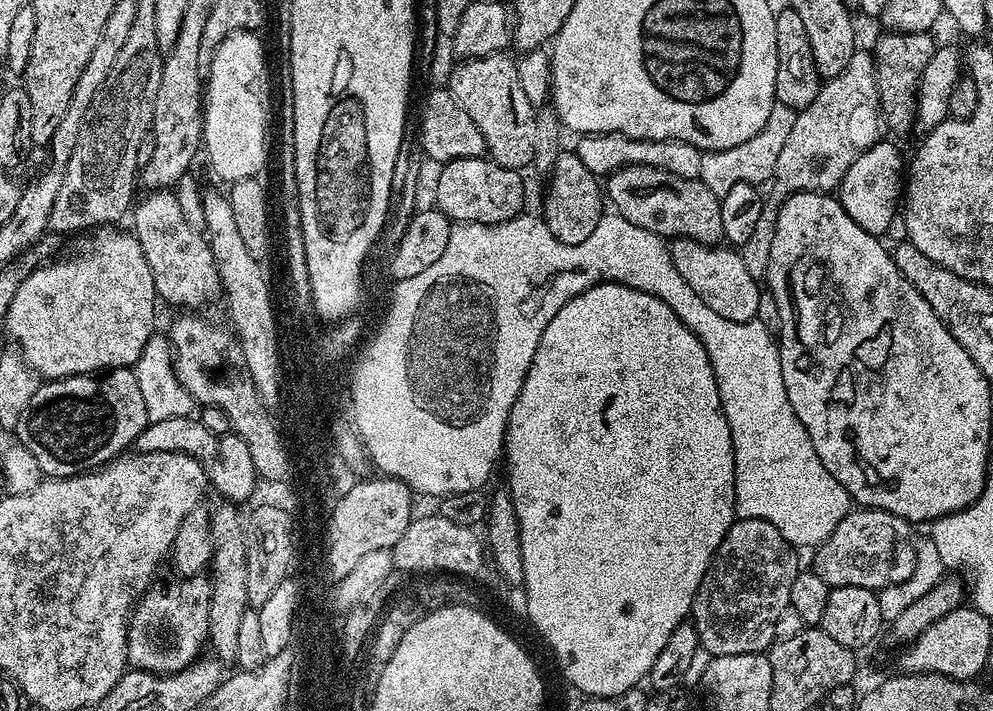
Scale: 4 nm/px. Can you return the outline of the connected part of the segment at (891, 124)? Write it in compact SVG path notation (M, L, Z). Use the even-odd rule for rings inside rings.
M886 32L882 35L874 49L880 106L887 131L893 137L904 136L915 127L916 94L922 70L935 52L936 41L931 33L926 32Z

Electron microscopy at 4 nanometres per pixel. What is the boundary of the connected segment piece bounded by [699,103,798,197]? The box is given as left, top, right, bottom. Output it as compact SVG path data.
M775 104L770 110L770 118L766 118L766 126L762 126L762 130L754 134L754 138L749 138L738 146L730 146L730 150L704 152L699 179L706 186L710 186L710 190L714 190L714 194L719 197L730 194L730 190L739 184L767 185L775 173L778 154L793 129L797 113L797 109L788 105Z

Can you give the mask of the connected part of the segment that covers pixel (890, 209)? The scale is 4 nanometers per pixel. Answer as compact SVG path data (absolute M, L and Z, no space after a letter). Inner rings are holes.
M888 138L881 139L879 143L873 145L872 148L868 148L864 153L861 154L859 158L852 165L850 165L849 169L846 170L846 174L844 179L841 181L838 187L838 199L840 201L840 205L846 210L846 214L850 214L850 218L854 218L854 222L858 222L858 226L862 226L862 230L866 230L871 234L871 236L880 238L883 237L883 232L887 230L888 227L891 226L892 223L897 223L898 220L898 209L902 204L902 193L906 188L906 160L903 160L900 157L900 152L895 148L894 145L891 144L893 141Z

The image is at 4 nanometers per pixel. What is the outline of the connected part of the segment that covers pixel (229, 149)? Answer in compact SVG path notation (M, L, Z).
M255 31L235 32L227 36L220 43L218 50L212 59L212 70L206 77L206 97L203 99L204 106L204 139L202 141L203 151L208 151L208 164L227 182L245 180L251 176L259 177L260 171L264 168L264 163L268 160L268 60L264 57L264 44L256 37Z

